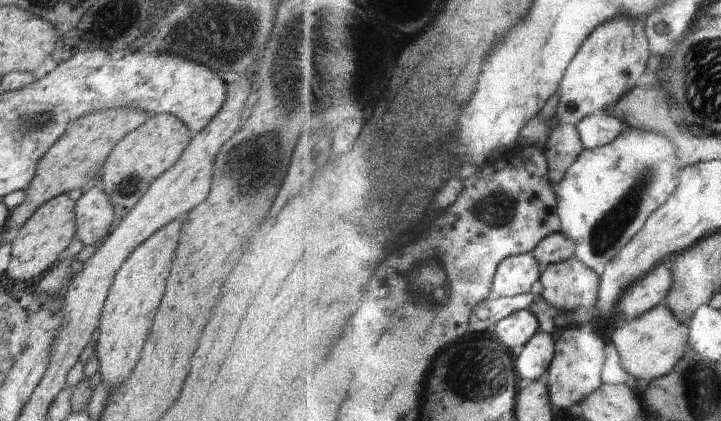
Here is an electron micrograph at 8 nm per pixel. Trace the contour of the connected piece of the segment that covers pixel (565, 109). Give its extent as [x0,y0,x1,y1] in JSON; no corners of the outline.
[554,18,652,124]

